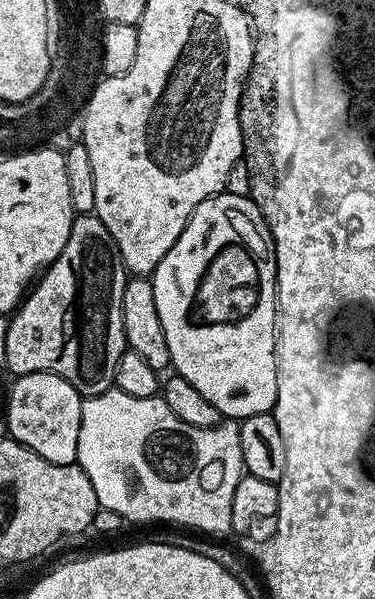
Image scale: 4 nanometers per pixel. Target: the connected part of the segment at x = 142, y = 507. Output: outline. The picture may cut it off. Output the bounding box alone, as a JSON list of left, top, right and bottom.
[77,389,245,537]

